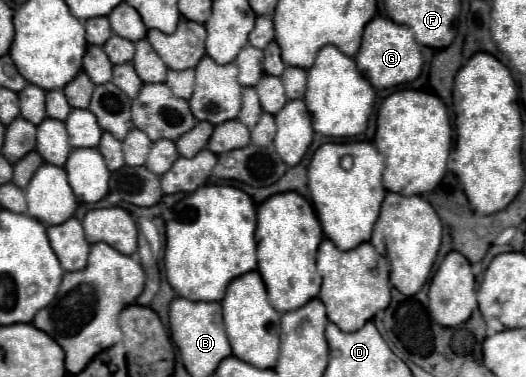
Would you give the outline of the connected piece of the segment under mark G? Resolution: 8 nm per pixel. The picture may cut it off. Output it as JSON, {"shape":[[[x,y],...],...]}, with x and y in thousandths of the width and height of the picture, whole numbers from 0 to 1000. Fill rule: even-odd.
{"shape":[[[715,42],[711,53],[703,53],[696,64],[696,80],[688,95],[688,122],[684,122],[681,143],[673,149],[673,159],[677,159],[681,186],[692,196],[692,207],[711,233],[722,233],[722,239],[791,212],[798,202],[802,170],[806,170],[798,122],[791,117],[783,80],[745,58],[741,48],[726,48],[726,42]]]}

